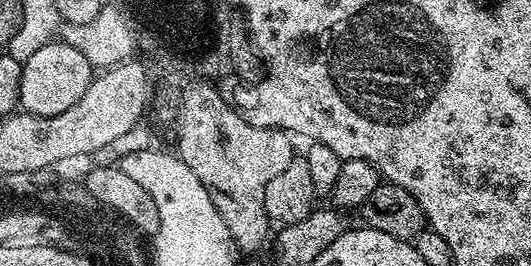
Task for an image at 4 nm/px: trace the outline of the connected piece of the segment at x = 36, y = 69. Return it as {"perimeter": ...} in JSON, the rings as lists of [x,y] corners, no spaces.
{"perimeter":[[[53,40],[39,48],[34,56],[23,62],[22,88],[20,89],[19,109],[25,114],[34,116],[58,116],[66,112],[66,108],[74,108],[78,100],[90,88],[94,77],[94,68],[86,60],[86,56],[70,44]]]}

